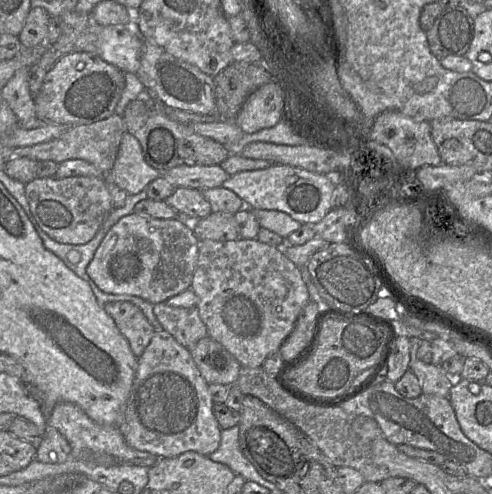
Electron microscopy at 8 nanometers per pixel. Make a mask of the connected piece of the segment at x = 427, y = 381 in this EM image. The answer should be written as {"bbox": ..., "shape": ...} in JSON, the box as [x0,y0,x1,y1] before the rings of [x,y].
{"bbox":[409,338,454,397],"shape":[[[410,338],[410,363],[409,370],[418,378],[422,393],[427,395],[436,395],[449,397],[451,387],[454,385],[454,378],[450,377],[441,366],[431,363],[424,363],[417,358],[417,351],[421,339]]]}

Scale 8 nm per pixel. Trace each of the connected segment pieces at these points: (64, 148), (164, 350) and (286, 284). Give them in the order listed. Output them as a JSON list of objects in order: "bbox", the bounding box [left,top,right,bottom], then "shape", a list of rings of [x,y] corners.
[{"bbox":[8,114,125,174],"shape":[[[113,114],[104,120],[91,124],[71,126],[63,134],[47,142],[16,147],[8,151],[8,159],[26,157],[35,161],[54,161],[57,164],[66,160],[80,159],[89,162],[106,174],[114,165],[125,131],[122,117]]]},{"bbox":[116,331,221,458],"shape":[[[167,331],[155,332],[149,345],[138,358],[131,392],[116,427],[126,443],[139,451],[158,458],[173,458],[187,451],[208,456],[216,451],[221,441],[221,428],[213,413],[214,402],[208,384],[202,377],[190,351]]]},{"bbox":[190,239,310,368],"shape":[[[256,239],[199,241],[198,258],[190,288],[198,297],[197,309],[208,330],[208,336],[219,342],[241,367],[246,368],[262,367],[265,359],[279,350],[293,330],[300,312],[310,301],[301,269],[284,255],[282,248]]]}]

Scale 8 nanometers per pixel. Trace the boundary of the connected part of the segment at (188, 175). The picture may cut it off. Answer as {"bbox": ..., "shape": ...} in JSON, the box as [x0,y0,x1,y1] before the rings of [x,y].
{"bbox":[161,165,230,190],"shape":[[[220,165],[176,166],[161,173],[175,188],[193,188],[198,190],[222,187],[230,176]]]}

